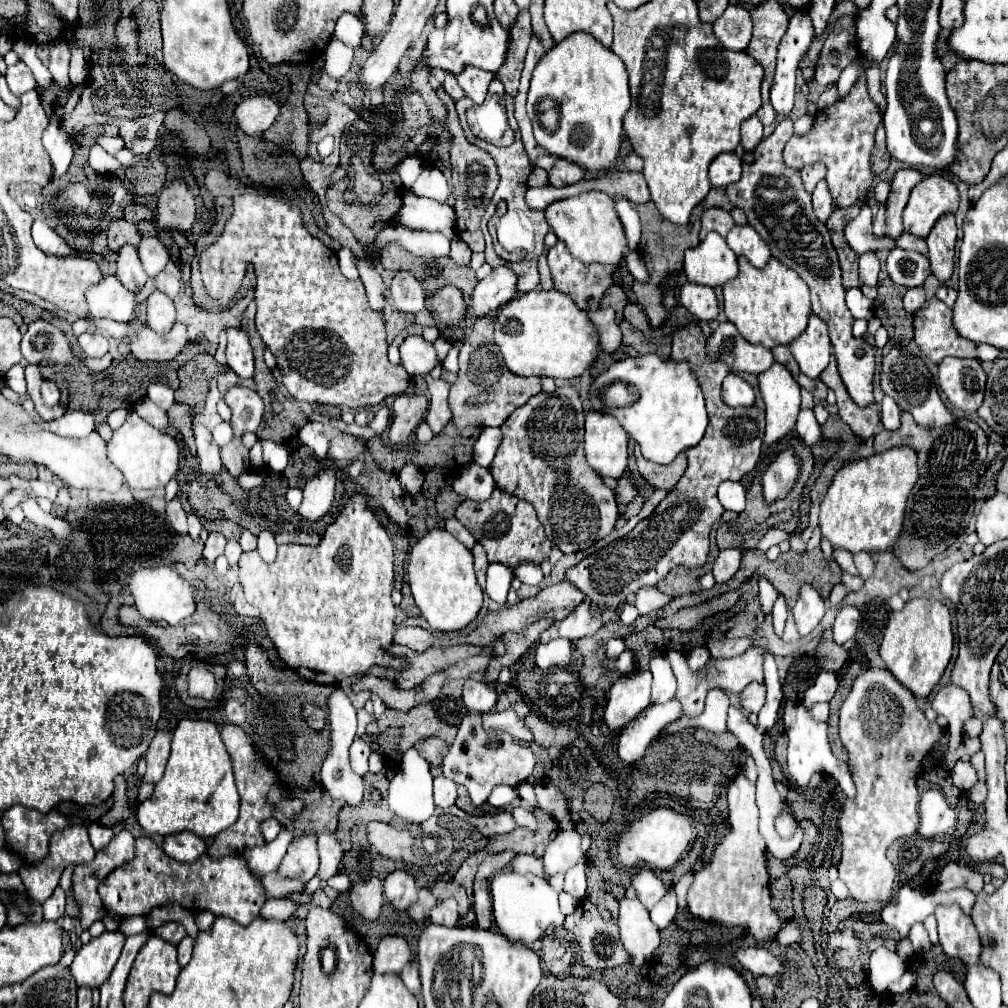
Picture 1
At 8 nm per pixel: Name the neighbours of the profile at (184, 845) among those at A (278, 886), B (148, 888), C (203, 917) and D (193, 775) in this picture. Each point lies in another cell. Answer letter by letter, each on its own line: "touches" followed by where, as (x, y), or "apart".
A: apart
B: touches (181, 861)
C: apart
D: touches (187, 831)

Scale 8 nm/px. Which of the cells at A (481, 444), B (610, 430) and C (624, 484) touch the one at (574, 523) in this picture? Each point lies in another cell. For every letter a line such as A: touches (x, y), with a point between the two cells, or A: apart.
A: touches (498, 447)
B: touches (584, 451)
C: touches (615, 497)

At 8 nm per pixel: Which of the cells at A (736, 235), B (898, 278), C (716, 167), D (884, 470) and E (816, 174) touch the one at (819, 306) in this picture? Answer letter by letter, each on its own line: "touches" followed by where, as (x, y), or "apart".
A: touches (760, 237)
B: apart
C: touches (738, 179)
D: apart
E: touches (803, 184)

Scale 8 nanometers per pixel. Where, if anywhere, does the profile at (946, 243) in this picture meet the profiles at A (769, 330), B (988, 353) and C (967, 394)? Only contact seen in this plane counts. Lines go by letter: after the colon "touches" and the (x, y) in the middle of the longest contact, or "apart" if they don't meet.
A: apart
B: apart
C: apart

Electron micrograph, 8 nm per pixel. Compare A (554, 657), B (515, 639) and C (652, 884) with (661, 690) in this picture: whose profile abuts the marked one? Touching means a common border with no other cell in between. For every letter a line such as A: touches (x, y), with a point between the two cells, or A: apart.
A: apart
B: apart
C: apart

